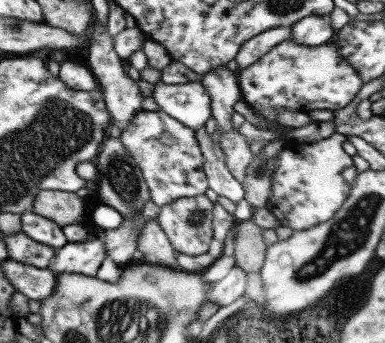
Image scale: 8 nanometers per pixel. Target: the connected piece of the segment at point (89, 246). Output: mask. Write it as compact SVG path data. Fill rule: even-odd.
M93 236L84 242L69 243L56 250L49 269L55 273L80 273L95 277L99 266L107 258L102 236Z

